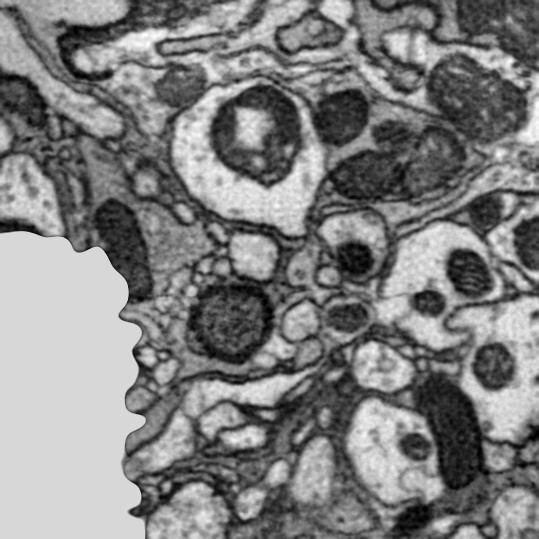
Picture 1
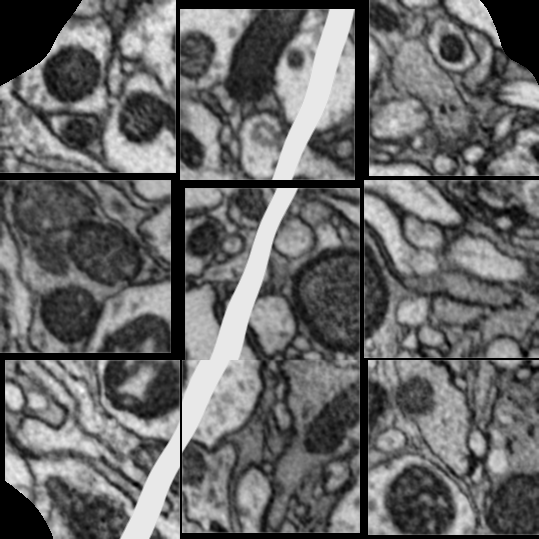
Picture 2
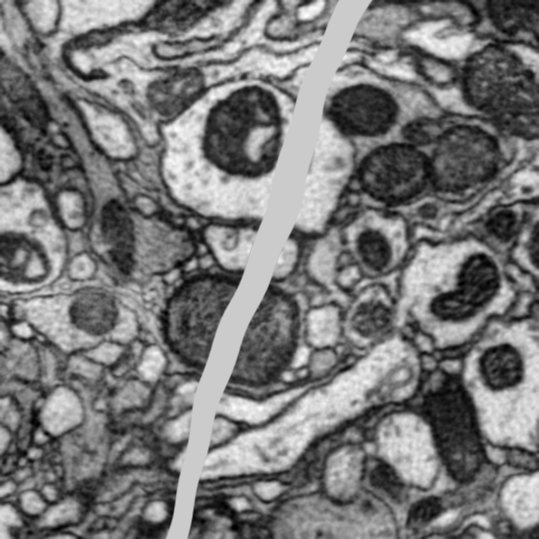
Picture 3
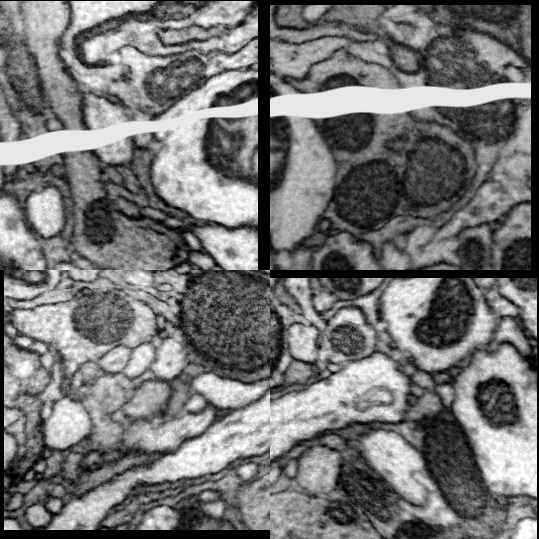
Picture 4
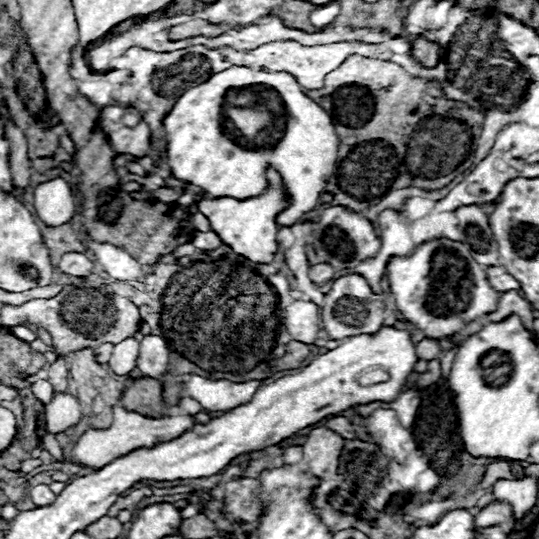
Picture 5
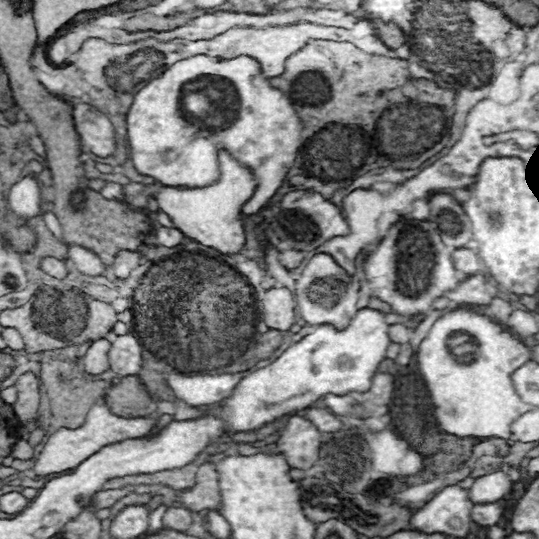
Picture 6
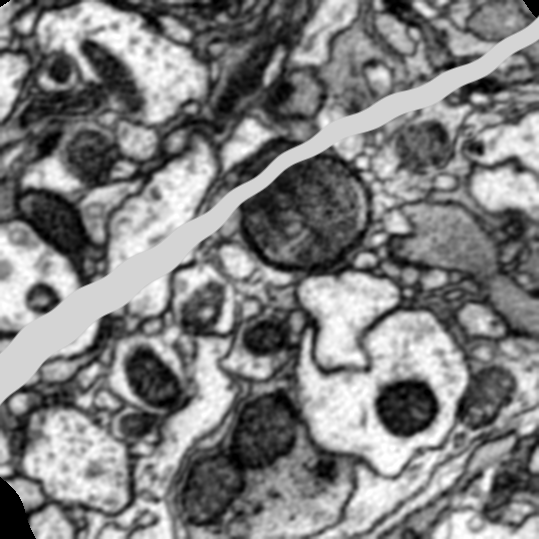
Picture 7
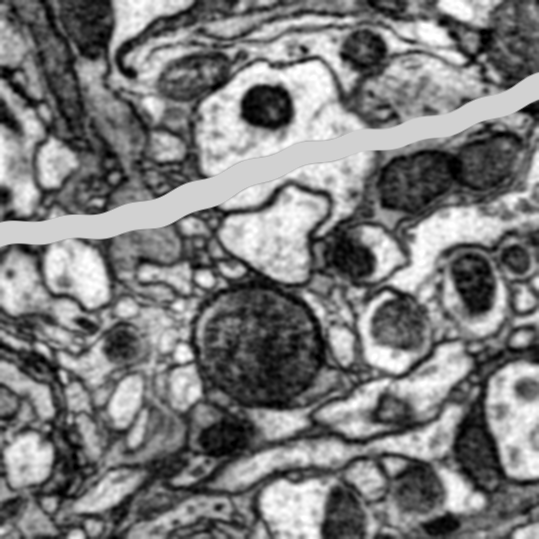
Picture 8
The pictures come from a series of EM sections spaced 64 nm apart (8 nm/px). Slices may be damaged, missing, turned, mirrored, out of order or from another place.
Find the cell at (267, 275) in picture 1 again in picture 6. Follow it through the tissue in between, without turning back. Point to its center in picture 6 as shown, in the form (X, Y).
(212, 217)

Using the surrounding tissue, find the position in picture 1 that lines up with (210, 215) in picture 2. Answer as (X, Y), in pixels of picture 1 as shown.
(373, 274)

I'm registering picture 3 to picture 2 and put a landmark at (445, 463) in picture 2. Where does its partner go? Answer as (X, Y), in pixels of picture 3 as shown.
(33, 294)

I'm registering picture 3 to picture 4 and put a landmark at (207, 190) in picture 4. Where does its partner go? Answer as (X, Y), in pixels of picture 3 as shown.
(211, 182)

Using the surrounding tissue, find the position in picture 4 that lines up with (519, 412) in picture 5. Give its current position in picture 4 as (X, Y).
(531, 450)

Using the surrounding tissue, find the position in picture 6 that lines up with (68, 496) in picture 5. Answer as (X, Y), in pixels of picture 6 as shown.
(43, 501)

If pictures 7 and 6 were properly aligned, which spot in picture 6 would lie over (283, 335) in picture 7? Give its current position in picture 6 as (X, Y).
(276, 218)

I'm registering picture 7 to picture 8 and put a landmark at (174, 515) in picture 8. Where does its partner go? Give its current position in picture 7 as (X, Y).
(277, 7)

